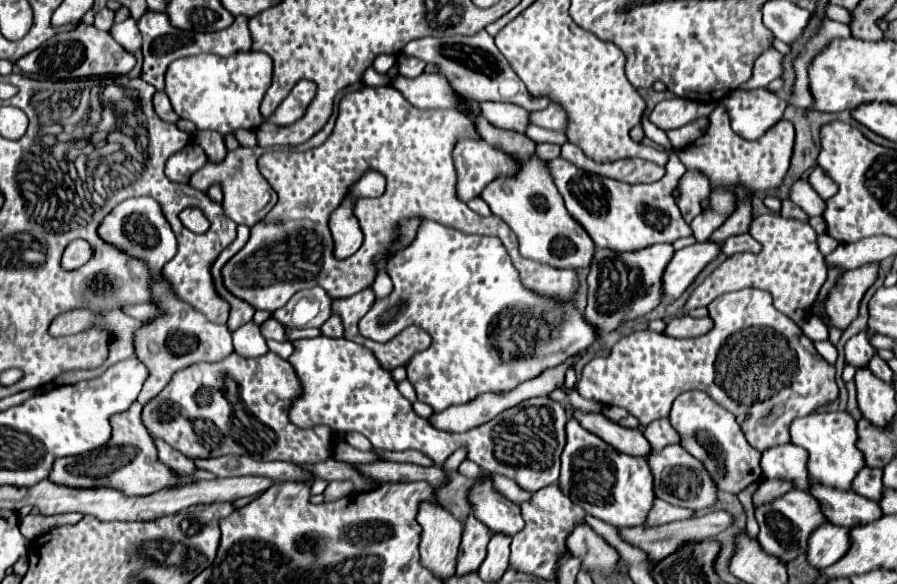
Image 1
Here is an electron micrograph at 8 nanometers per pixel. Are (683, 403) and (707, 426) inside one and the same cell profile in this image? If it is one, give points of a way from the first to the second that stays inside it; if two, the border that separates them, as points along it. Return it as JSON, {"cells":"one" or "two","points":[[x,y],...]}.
{"cells":"one","points":[[696,414]]}

